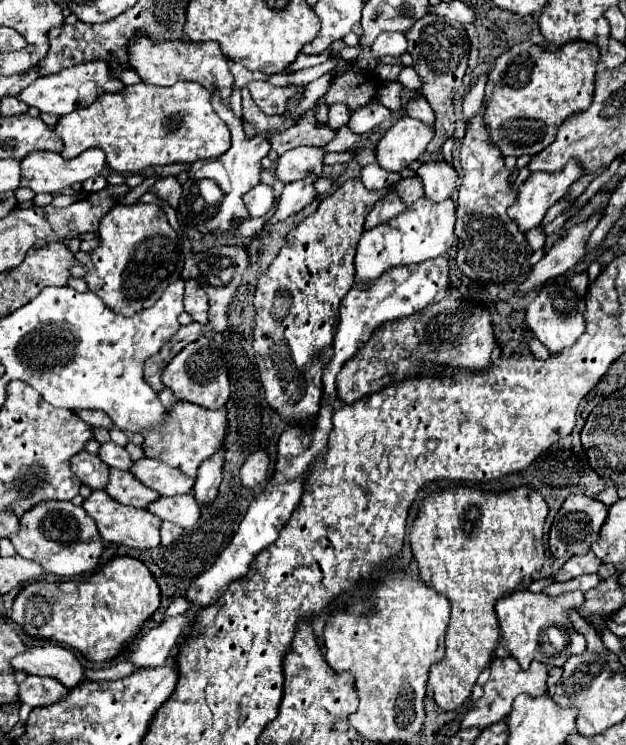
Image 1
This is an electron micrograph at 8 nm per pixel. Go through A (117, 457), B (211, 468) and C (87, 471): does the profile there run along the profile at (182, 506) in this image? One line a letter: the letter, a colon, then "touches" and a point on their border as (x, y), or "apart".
A: apart
B: touches (196, 499)
C: apart

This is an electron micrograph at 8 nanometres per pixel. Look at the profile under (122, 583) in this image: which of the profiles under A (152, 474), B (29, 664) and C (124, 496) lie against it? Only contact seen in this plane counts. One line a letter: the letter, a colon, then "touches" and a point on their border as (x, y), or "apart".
A: apart
B: touches (59, 643)
C: apart

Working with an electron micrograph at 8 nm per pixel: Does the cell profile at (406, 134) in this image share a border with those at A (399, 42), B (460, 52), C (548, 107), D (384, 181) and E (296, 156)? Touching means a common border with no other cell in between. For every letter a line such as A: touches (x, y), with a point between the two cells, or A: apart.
A: apart
B: touches (432, 138)
C: apart
D: touches (384, 168)
E: apart

